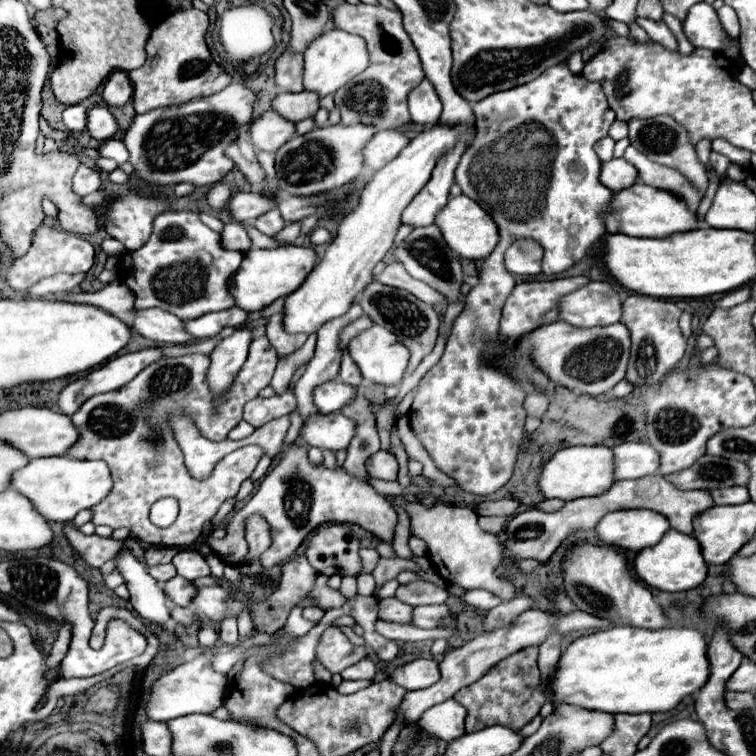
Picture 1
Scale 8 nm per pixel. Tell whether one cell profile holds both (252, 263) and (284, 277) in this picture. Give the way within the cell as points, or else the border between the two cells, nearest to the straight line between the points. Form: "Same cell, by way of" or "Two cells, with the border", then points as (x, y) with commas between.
Same cell, by way of (268, 265)

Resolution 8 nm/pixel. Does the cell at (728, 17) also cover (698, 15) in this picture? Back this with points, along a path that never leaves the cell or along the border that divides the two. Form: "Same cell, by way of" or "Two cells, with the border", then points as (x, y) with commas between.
Two cells, with the border (717, 11), (722, 27), (724, 28), (728, 36), (730, 36), (732, 40), (736, 41), (736, 43), (739, 44)

